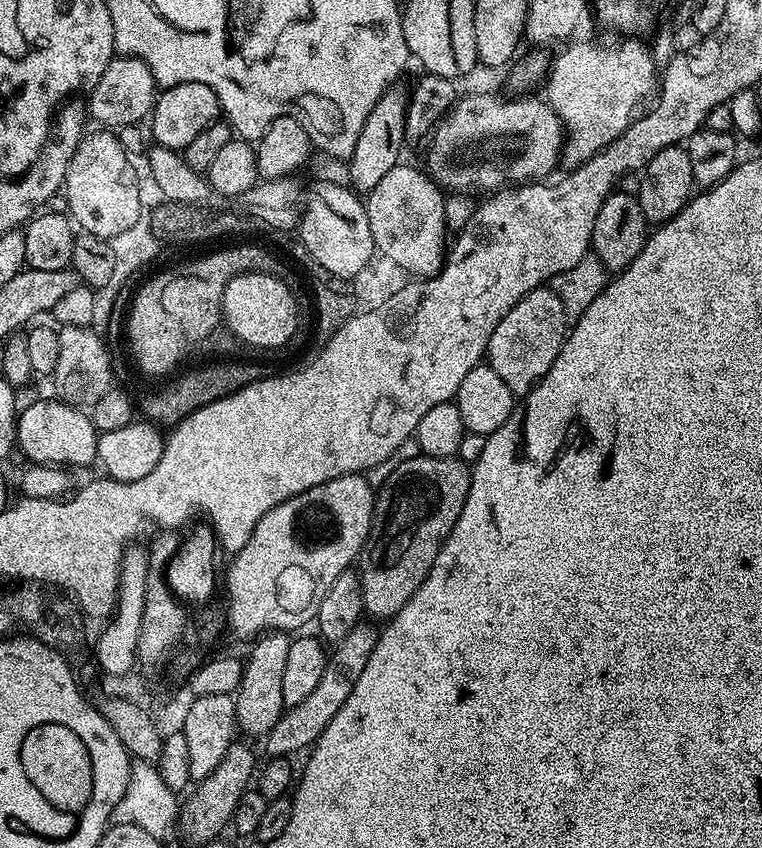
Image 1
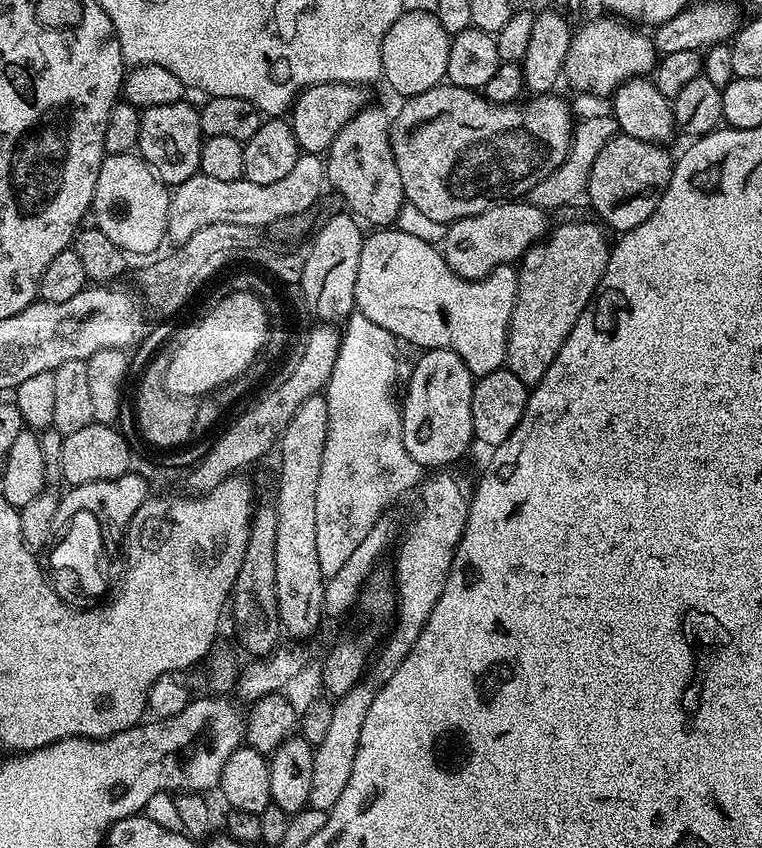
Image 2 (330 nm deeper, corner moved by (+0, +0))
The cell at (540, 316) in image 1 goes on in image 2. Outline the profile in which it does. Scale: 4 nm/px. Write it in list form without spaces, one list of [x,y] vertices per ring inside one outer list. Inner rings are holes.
[[[589,221],[557,223],[519,261],[516,274],[518,290],[508,327],[506,367],[524,384],[534,386],[542,374],[550,370],[550,362],[558,358],[562,342],[566,342],[574,322],[578,322],[582,310],[586,310],[600,285],[608,265],[610,240],[604,237],[605,229],[596,224]]]

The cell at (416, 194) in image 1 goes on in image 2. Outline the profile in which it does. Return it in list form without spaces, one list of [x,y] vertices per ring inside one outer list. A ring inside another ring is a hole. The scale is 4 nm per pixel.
[[[365,106],[338,130],[326,153],[326,180],[361,221],[376,224],[372,226],[392,226],[406,203],[402,174],[398,174],[394,162],[389,113],[372,107]]]

